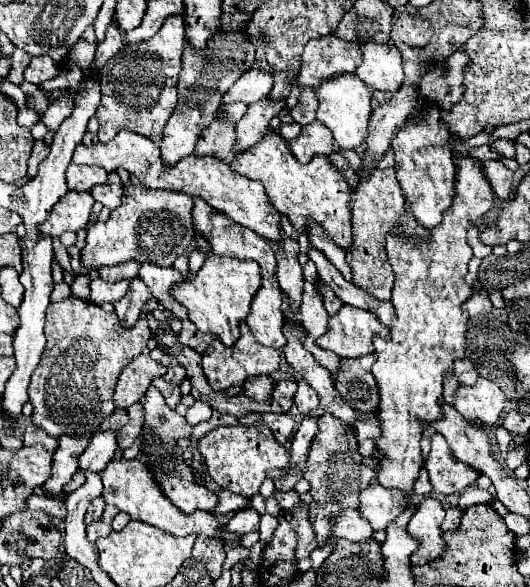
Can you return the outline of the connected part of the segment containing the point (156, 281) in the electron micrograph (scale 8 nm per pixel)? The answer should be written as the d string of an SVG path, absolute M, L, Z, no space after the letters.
M142 263L138 276L146 283L152 291L152 295L164 305L165 309L174 313L174 316L181 321L188 318L186 308L178 305L169 294L170 287L182 279L182 275L176 269L172 269L172 267L164 269L164 267L158 267L152 263Z

